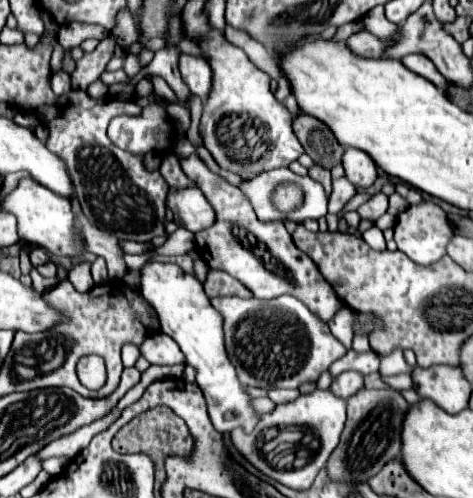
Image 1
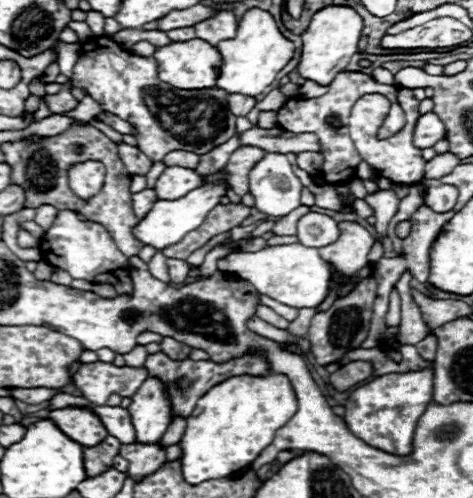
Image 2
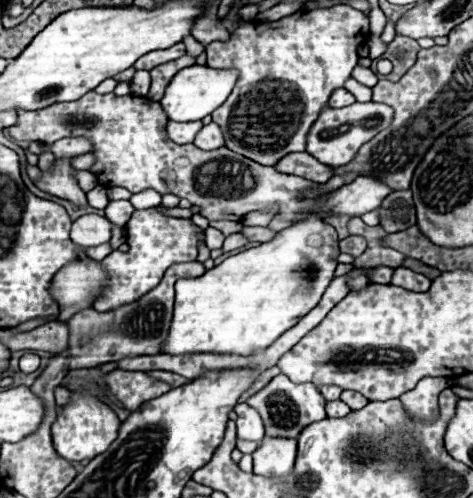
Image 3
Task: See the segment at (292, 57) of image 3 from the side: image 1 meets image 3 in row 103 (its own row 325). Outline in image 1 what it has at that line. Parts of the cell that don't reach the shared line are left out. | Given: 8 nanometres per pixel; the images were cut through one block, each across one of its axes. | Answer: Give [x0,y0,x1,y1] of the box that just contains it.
[210,294,348,390]

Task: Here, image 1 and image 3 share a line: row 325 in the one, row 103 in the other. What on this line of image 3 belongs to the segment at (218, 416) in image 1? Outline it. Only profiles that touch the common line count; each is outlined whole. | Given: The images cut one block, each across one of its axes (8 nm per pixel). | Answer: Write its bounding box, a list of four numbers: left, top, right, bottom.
[160,66,236,122]

